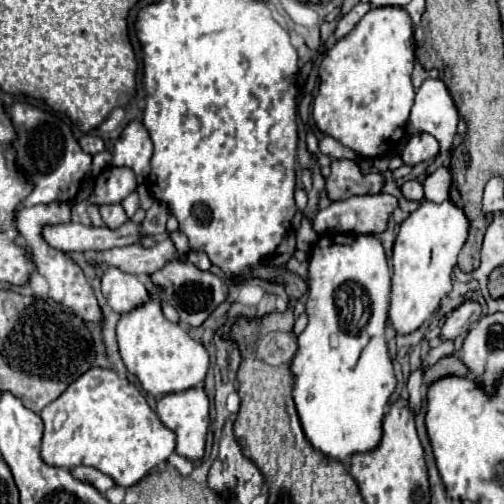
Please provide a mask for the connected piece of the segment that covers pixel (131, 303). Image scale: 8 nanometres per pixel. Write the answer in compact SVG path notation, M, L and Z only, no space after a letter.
M116 266L106 268L106 272L102 274L102 294L106 296L110 308L118 314L130 312L132 308L148 300L144 282L134 274L116 270Z

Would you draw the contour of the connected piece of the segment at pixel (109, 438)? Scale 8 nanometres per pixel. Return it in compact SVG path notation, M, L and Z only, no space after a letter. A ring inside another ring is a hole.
M96 366L84 372L40 416L44 420L42 460L48 466L74 468L86 464L108 474L124 488L136 484L152 468L166 462L176 446L176 434L160 422L140 390L110 368Z

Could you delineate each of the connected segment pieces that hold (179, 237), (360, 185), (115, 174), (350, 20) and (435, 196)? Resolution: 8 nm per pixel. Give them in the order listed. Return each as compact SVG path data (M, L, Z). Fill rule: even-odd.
M175 231L170 234L170 238L174 242L174 245L176 246L176 249L178 250L178 252L180 252L180 254L188 254L190 247L188 244L188 238L184 233Z
M334 160L332 174L326 178L326 194L332 202L340 202L354 194L380 194L386 178L380 172L362 174L352 160Z
M110 166L96 178L90 200L96 206L122 202L132 190L136 190L136 176L132 174L132 170Z
M358 2L350 12L346 12L346 14L338 20L338 24L336 24L336 30L334 30L336 38L346 36L346 34L354 28L354 24L356 24L356 22L358 22L370 8L372 8L370 2Z
M438 168L426 178L426 198L432 202L444 202L450 196L452 174L448 168Z

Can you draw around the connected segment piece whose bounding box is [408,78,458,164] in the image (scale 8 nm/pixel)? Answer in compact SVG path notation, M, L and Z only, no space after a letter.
M432 78L424 80L420 90L416 92L412 114L408 120L408 138L420 132L432 134L440 142L438 164L442 164L450 154L452 140L456 136L456 126L458 110L444 82Z

